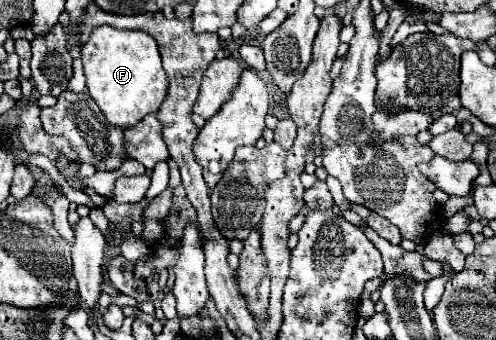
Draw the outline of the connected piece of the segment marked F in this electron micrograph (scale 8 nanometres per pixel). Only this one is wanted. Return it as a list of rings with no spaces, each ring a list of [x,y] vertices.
[[[99,26],[81,48],[81,60],[87,76],[87,92],[111,126],[123,130],[135,126],[147,114],[157,112],[167,96],[169,78],[161,66],[157,42],[147,32]]]

